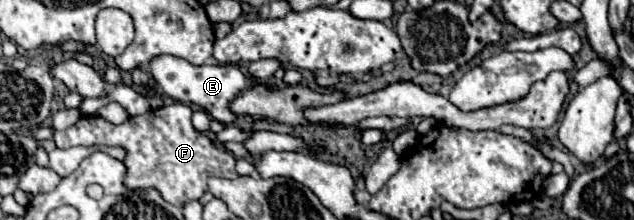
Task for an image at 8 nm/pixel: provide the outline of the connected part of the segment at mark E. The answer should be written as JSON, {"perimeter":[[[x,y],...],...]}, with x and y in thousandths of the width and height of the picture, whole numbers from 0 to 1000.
{"perimeter":[[[244,255],[235,273],[232,291],[232,327],[244,355],[248,391],[254,400],[254,418],[267,445],[273,445],[276,464],[289,464],[289,473],[311,473],[317,482],[330,527],[336,527],[339,545],[352,555],[352,564],[364,564],[371,555],[371,518],[358,500],[358,473],[368,455],[368,436],[374,418],[380,418],[383,400],[393,400],[399,382],[396,355],[390,355],[377,300],[358,300],[358,291],[320,291],[320,300],[304,300],[295,273],[276,264],[276,255]]]}

